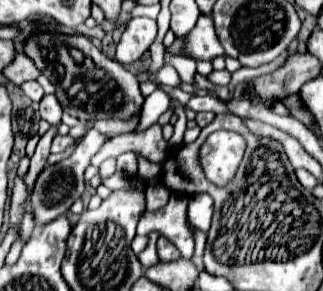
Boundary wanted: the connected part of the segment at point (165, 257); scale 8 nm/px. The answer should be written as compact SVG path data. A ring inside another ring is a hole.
M159 237L157 241L157 255L161 261L173 261L173 259L179 259L179 251L173 243L169 243L165 237Z

